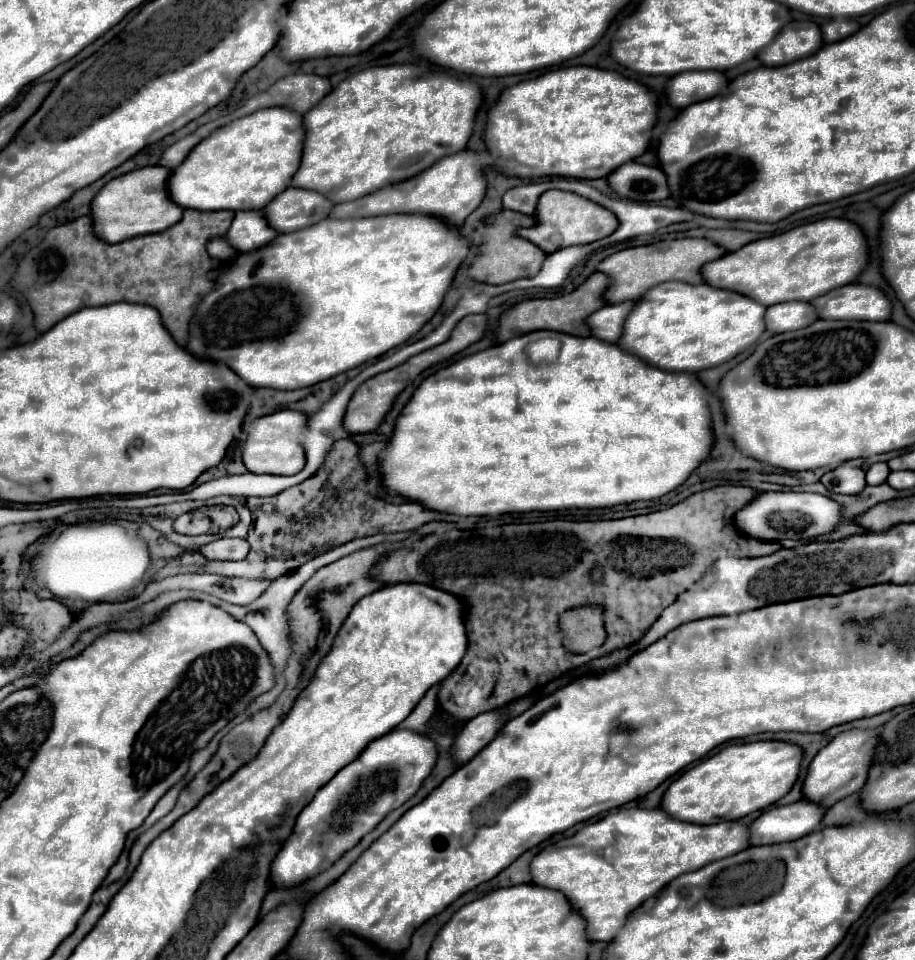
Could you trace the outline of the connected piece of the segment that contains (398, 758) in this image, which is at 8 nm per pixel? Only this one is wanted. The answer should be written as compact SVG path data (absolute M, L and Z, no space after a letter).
M392 730L370 742L362 754L324 784L300 812L292 836L272 862L272 884L294 886L326 870L346 850L356 846L390 810L402 806L420 788L436 764L434 742L410 730Z

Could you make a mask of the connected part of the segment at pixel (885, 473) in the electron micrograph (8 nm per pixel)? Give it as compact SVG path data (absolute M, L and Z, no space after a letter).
M878 462L878 464L872 464L868 474L866 474L866 482L868 484L884 484L886 478L890 476L890 468L886 462Z

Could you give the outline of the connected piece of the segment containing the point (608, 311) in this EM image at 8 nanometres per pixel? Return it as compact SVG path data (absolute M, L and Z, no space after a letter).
M620 302L620 304L608 304L600 310L596 310L588 318L588 326L592 330L592 336L604 340L604 342L618 342L624 330L624 322L634 308L636 302Z

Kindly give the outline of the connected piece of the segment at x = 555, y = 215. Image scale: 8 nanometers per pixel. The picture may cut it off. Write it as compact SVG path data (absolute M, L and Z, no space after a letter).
M548 190L538 200L538 226L520 230L520 236L534 242L544 252L552 254L556 250L568 248L568 246L590 244L590 242L596 242L600 238L606 238L616 228L618 228L618 220L608 208L604 208L604 206L584 198L584 196L578 196L574 192Z

